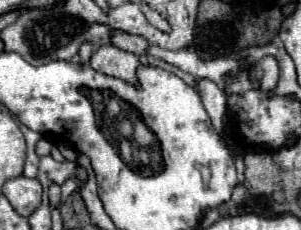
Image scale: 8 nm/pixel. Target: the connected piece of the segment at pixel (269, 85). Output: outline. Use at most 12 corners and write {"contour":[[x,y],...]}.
{"contour":[[271,56],[253,64],[261,70],[261,90],[271,92],[279,80],[277,60]]}

